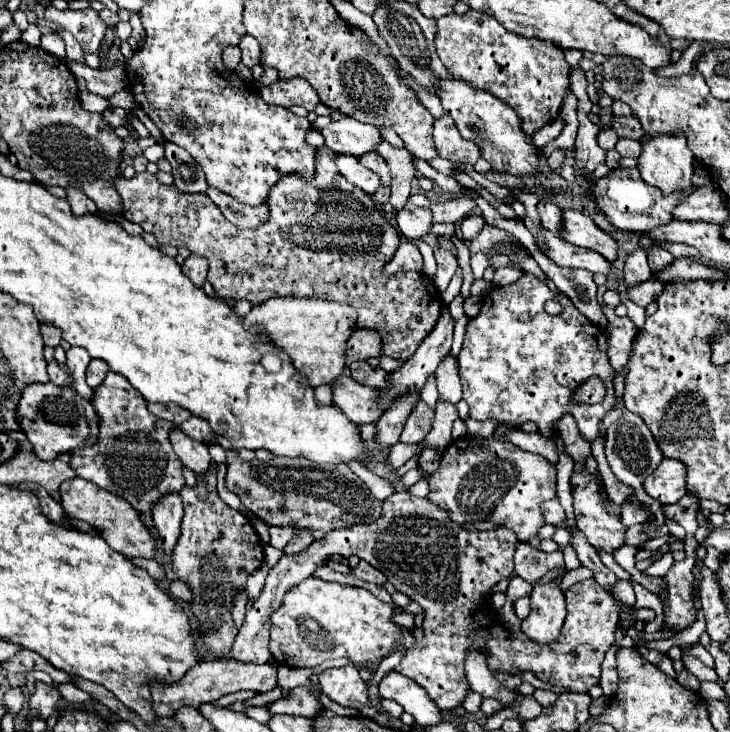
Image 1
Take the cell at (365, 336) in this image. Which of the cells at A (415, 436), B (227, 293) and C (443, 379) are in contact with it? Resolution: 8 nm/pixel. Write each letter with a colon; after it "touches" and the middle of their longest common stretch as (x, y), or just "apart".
A: apart
B: touches (377, 332)
C: apart

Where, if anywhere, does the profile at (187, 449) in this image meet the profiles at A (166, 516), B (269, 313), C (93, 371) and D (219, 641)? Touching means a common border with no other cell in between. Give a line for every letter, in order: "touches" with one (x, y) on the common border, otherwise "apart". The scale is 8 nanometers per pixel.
A: apart
B: apart
C: apart
D: touches (206, 468)

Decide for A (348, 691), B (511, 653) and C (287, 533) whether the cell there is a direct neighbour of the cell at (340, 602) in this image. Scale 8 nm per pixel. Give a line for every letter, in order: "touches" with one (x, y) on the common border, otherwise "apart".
A: touches (359, 672)
B: touches (277, 611)
C: apart

